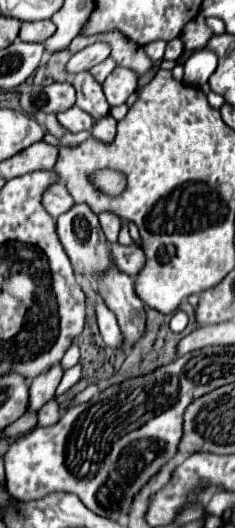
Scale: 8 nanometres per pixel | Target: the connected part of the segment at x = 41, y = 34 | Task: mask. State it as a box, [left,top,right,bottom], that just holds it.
[19,21,55,43]

